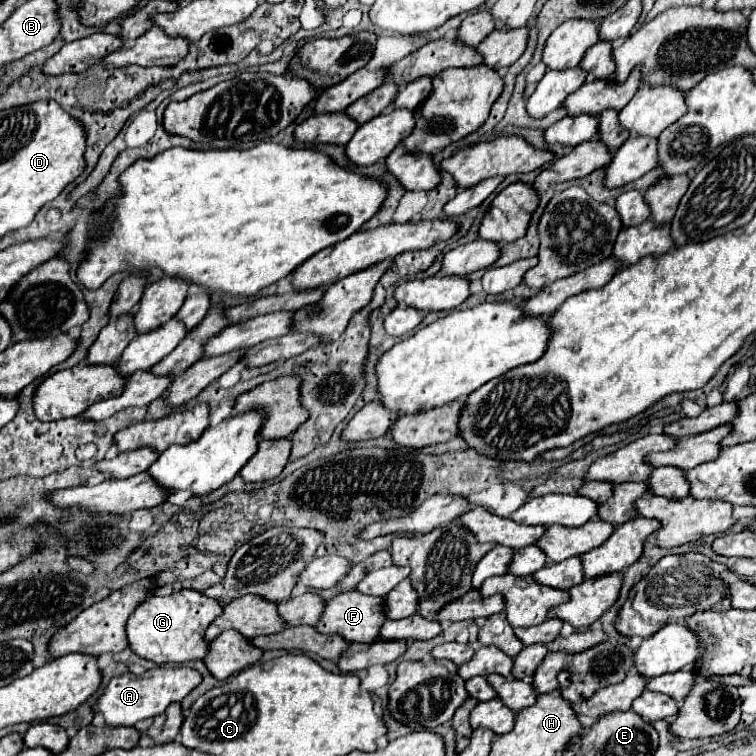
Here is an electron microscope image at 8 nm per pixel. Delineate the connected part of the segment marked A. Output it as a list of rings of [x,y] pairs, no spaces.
[[[157,666],[143,674],[127,672],[107,684],[103,696],[95,704],[95,710],[105,716],[107,726],[133,726],[139,720],[165,712],[171,702],[181,702],[193,688],[201,684],[201,680],[201,674],[187,666]]]

